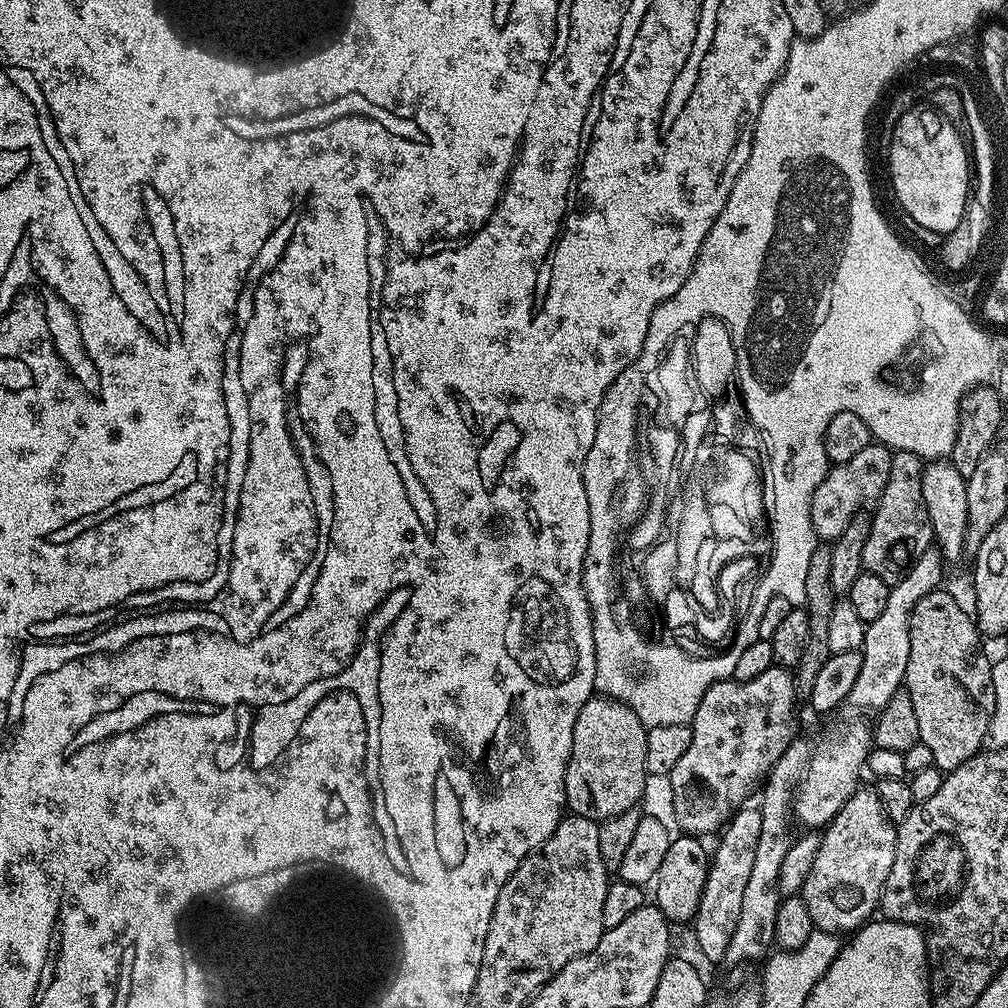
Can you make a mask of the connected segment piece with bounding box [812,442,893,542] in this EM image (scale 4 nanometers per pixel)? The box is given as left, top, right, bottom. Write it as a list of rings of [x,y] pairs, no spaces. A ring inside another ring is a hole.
[[[873,442],[847,462],[832,464],[829,467],[821,485],[813,494],[812,526],[821,541],[834,542],[843,532],[853,527],[852,519],[867,504],[868,507],[875,505],[890,478],[892,457],[893,453],[885,448],[883,443]]]

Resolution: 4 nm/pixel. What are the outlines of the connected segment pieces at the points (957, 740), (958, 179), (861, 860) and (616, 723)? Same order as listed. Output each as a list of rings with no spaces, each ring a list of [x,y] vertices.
[[[944,591],[926,594],[910,614],[910,658],[903,687],[918,717],[920,743],[934,754],[935,767],[947,774],[985,747],[995,702],[991,682],[993,661],[988,660],[980,645],[982,633],[969,609],[967,612]]]
[[[912,112],[904,116],[900,132],[896,132],[896,144],[892,144],[892,173],[900,200],[908,204],[908,212],[920,224],[947,230],[966,215],[964,207],[970,204],[968,149],[961,129],[954,125],[933,118],[931,113]]]
[[[861,787],[842,806],[837,816],[829,821],[820,837],[818,858],[814,858],[814,866],[810,866],[810,874],[802,889],[813,925],[822,932],[855,933],[873,915],[871,912],[877,911],[880,894],[884,891],[884,883],[890,874],[890,866],[894,866],[895,853],[896,825],[886,814],[886,810],[882,810],[882,802],[878,802],[876,792],[871,787]]]
[[[594,694],[578,710],[578,718],[574,722],[574,738],[572,753],[564,775],[564,799],[569,813],[585,816],[597,822],[603,822],[622,814],[622,810],[637,807],[644,796],[644,783],[650,780],[646,766],[646,750],[648,749],[648,733],[642,730],[642,722],[632,705],[623,704],[611,696]]]

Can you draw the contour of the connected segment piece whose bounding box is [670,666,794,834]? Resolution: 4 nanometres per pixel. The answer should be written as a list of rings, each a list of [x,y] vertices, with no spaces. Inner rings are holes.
[[[773,666],[766,674],[758,674],[758,678],[720,680],[706,690],[690,725],[690,746],[686,754],[678,758],[678,766],[674,766],[670,774],[672,812],[685,833],[719,833],[736,812],[730,808],[732,798],[740,794],[751,797],[758,783],[771,772],[768,754],[758,756],[768,740],[764,716],[770,692],[782,692],[782,682],[786,682],[786,678],[794,678],[787,667]],[[730,772],[734,772],[734,780],[724,780]]]

